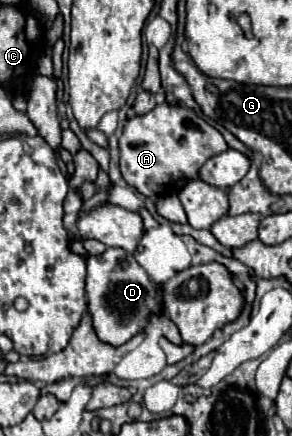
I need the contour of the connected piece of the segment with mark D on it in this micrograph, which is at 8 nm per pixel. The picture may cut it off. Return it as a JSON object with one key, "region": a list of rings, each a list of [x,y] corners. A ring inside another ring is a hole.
{"region":[[[71,237],[69,251],[79,253],[87,261],[87,299],[89,299],[89,311],[93,315],[93,327],[95,327],[99,339],[113,347],[127,343],[135,333],[139,333],[147,327],[147,323],[153,315],[159,315],[159,313],[169,315],[169,319],[173,319],[173,323],[179,327],[183,341],[197,347],[197,345],[203,345],[217,329],[235,321],[241,315],[243,305],[245,305],[245,297],[243,297],[241,289],[235,285],[233,275],[227,271],[225,265],[215,263],[215,261],[189,267],[189,269],[177,273],[173,279],[169,279],[167,285],[155,287],[155,283],[149,279],[145,269],[135,261],[135,257],[123,249],[107,249],[105,253],[95,257],[83,249],[83,243],[79,237]]]}

